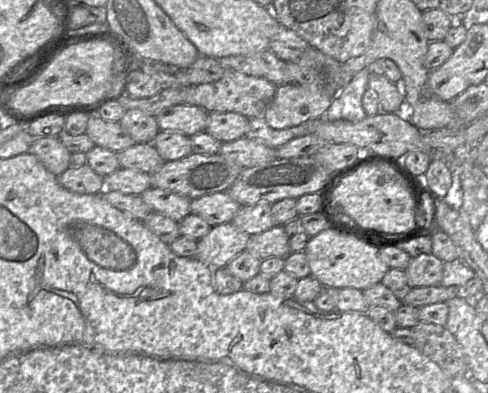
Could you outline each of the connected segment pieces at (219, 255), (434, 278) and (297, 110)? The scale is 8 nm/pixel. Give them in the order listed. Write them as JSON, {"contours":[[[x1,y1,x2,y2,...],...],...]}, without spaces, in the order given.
{"contours":[[[231,222,213,226,197,241,195,258,212,269,224,268,245,250,249,237]],[[421,254,411,258,404,270,411,289,438,286,443,278,443,262,433,254]],[[280,85,262,118,274,129,295,127,321,118,334,99,316,86]]]}

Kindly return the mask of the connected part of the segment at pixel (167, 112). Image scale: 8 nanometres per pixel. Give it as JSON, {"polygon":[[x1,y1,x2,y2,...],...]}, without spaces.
{"polygon":[[175,105,164,109,155,118,161,131,177,131,190,137,206,131,208,114,196,105]]}

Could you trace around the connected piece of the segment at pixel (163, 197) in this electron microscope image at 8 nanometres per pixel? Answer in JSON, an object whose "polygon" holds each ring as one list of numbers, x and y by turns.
{"polygon":[[150,187,140,196,154,213,163,214,177,222,191,214,191,199,169,190]]}

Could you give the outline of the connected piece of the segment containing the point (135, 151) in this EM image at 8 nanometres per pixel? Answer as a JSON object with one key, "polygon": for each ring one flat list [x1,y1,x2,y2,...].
{"polygon":[[152,142,135,144,116,153,120,167,148,174,156,172,165,162]]}

